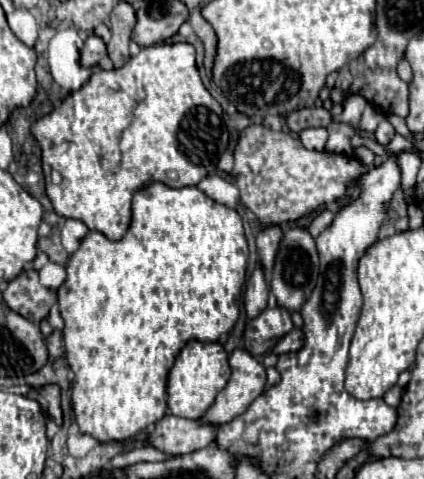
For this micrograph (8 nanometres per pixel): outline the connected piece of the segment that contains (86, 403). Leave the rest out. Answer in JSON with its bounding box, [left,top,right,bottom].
[58,182,248,442]

